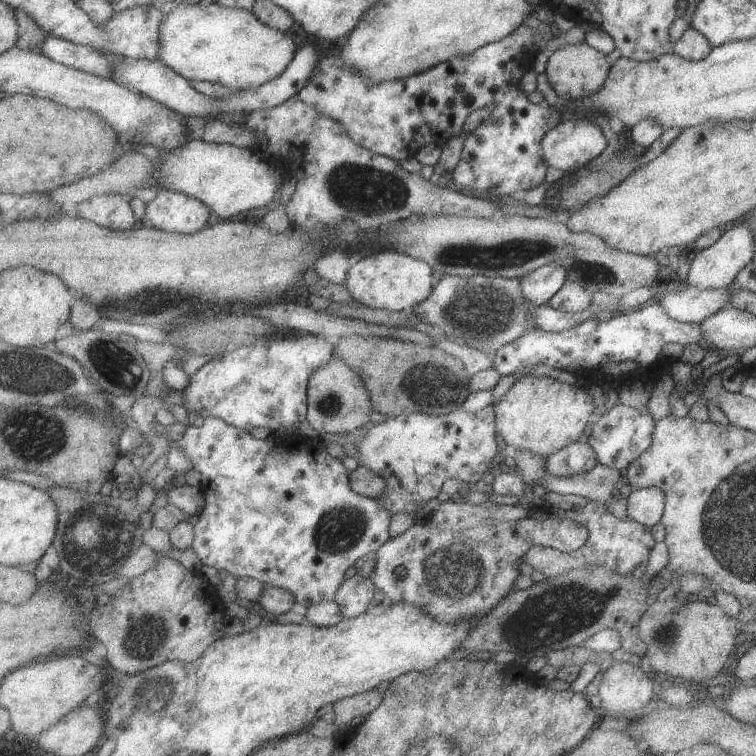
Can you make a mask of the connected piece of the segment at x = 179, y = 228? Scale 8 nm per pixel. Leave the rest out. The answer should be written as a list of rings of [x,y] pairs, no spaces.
[[[159,189],[146,202],[145,222],[163,231],[194,234],[207,228],[211,218],[209,206],[174,189]]]

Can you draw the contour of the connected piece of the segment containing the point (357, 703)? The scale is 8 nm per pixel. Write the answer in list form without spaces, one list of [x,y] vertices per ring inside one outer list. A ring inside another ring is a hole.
[[[375,688],[333,704],[336,714],[335,724],[337,726],[337,732],[341,734],[346,731],[351,720],[355,720],[357,716],[367,718],[367,716],[375,712],[377,708],[383,707],[384,698],[385,693],[381,694],[381,692]]]

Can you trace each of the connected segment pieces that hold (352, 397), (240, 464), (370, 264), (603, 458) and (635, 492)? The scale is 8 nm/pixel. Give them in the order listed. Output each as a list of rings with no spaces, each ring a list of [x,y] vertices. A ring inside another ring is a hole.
[[[334,356],[328,365],[317,369],[308,387],[308,419],[318,433],[351,433],[360,426],[370,426],[371,412],[374,412],[371,394],[363,376],[353,371],[343,358]]]
[[[207,417],[202,426],[189,426],[185,437],[177,442],[185,456],[191,460],[194,469],[201,474],[201,484],[205,489],[206,504],[194,526],[196,538],[192,549],[198,559],[203,565],[213,567],[217,571],[223,569],[237,578],[253,578],[265,586],[280,587],[290,591],[295,596],[296,602],[307,610],[320,603],[336,601],[336,595],[345,582],[345,571],[355,566],[367,554],[377,553],[392,538],[390,534],[392,515],[383,508],[379,500],[365,497],[353,490],[351,474],[343,466],[343,462],[333,458],[325,448],[313,448],[311,441],[298,433],[291,436],[272,434],[264,440],[259,440],[253,434],[229,425],[221,418]]]
[[[379,251],[353,264],[346,286],[353,300],[375,309],[411,311],[434,292],[432,267],[423,260],[393,251]]]
[[[613,405],[596,417],[588,432],[588,446],[594,451],[598,465],[624,472],[628,465],[651,446],[651,436],[656,422],[647,406]]]
[[[642,487],[631,489],[627,500],[627,518],[645,527],[660,522],[664,510],[664,495],[659,488]]]

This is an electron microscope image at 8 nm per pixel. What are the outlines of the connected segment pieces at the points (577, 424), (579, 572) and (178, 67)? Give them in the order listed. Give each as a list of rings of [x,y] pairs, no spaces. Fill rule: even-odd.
[[[527,375],[515,382],[495,406],[496,428],[508,446],[545,458],[572,445],[581,436],[587,416],[594,408],[589,398],[585,400],[581,388],[549,377]]]
[[[604,567],[569,570],[557,577],[546,578],[545,582],[533,583],[525,590],[509,594],[492,613],[476,623],[468,633],[468,637],[460,643],[459,650],[469,653],[508,651],[530,659],[573,646],[581,647],[593,634],[610,629],[617,632],[620,648],[625,654],[638,655],[644,659],[646,647],[638,638],[638,621],[648,608],[645,604],[646,588],[652,578],[643,584],[641,580],[631,578],[630,575],[615,573]]]
[[[217,2],[208,6],[179,6],[165,15],[160,29],[160,59],[179,75],[193,81],[220,83],[236,91],[258,88],[279,77],[296,58],[299,50],[294,36],[264,24],[252,11],[225,7]]]

